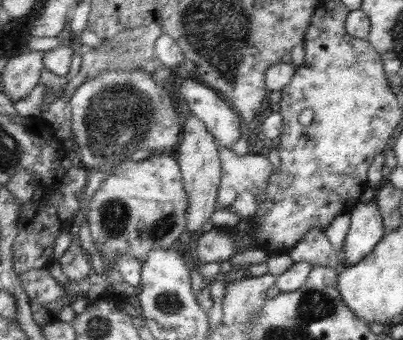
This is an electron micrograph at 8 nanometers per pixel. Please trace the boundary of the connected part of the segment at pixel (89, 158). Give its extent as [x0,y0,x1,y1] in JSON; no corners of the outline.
[71,66,182,170]

